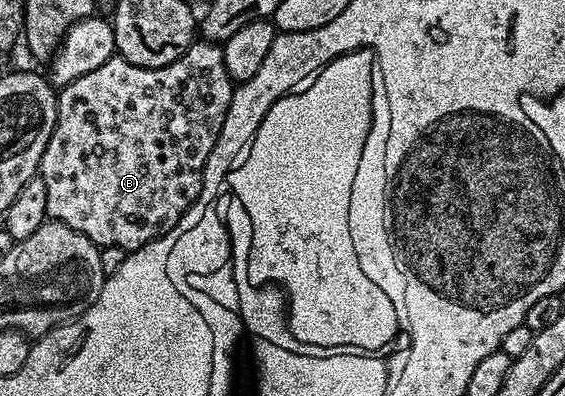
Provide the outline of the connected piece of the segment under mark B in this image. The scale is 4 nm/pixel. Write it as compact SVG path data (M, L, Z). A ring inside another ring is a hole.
M193 42L174 62L161 68L143 68L126 62L118 54L98 70L90 70L90 74L82 74L82 78L74 78L74 82L63 85L56 97L56 125L54 134L50 134L50 142L46 142L46 150L40 159L38 174L42 182L46 182L46 210L48 220L57 220L70 230L78 230L78 234L86 234L90 242L101 249L106 246L118 246L123 252L130 253L146 246L159 236L164 236L188 212L188 208L199 198L205 179L205 166L209 154L218 142L218 134L222 130L222 122L226 122L226 110L232 101L234 82L224 65L224 50L219 43Z

